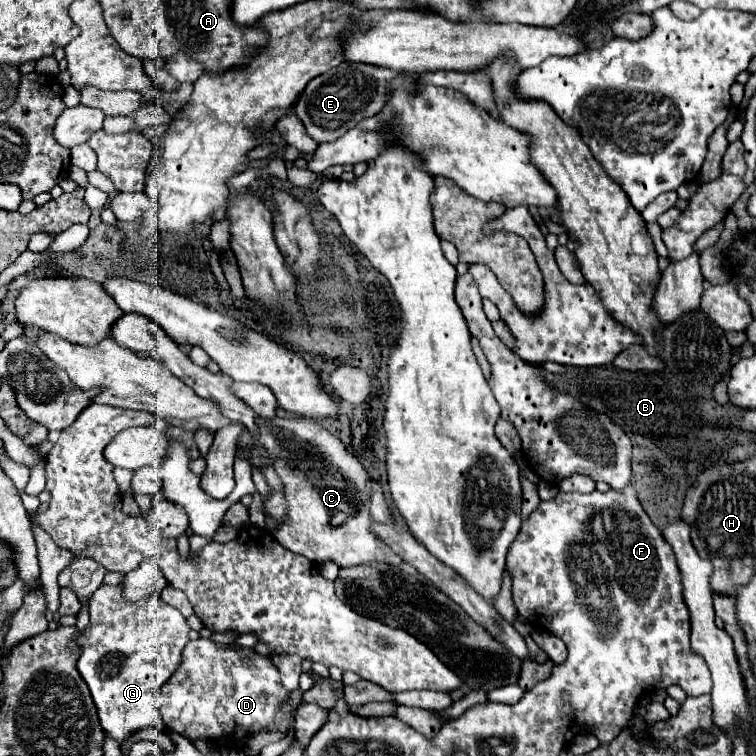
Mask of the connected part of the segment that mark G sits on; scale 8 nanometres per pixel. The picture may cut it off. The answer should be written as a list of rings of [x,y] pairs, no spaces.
[[[101,584],[89,596],[89,626],[81,638],[77,670],[87,682],[97,706],[101,728],[117,742],[139,728],[163,730],[157,710],[159,688],[175,674],[181,652],[189,642],[189,624],[183,614],[153,594],[135,604],[123,600],[123,586]]]

